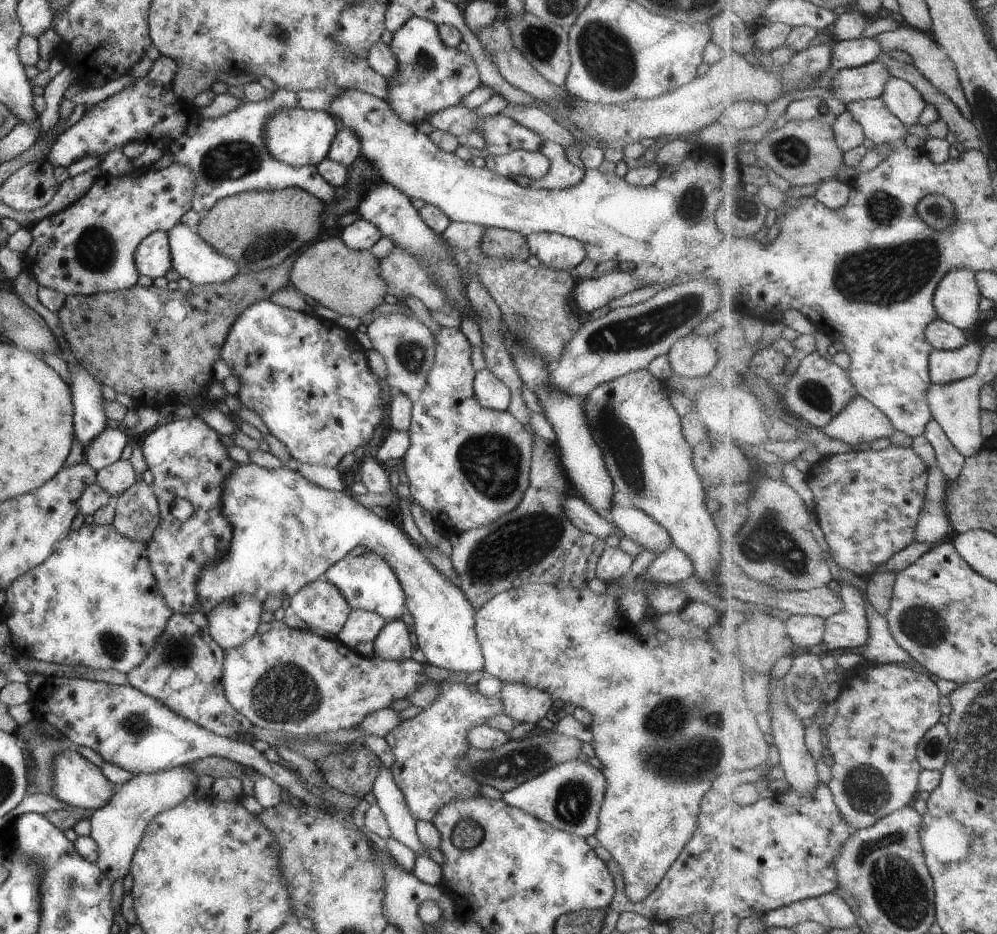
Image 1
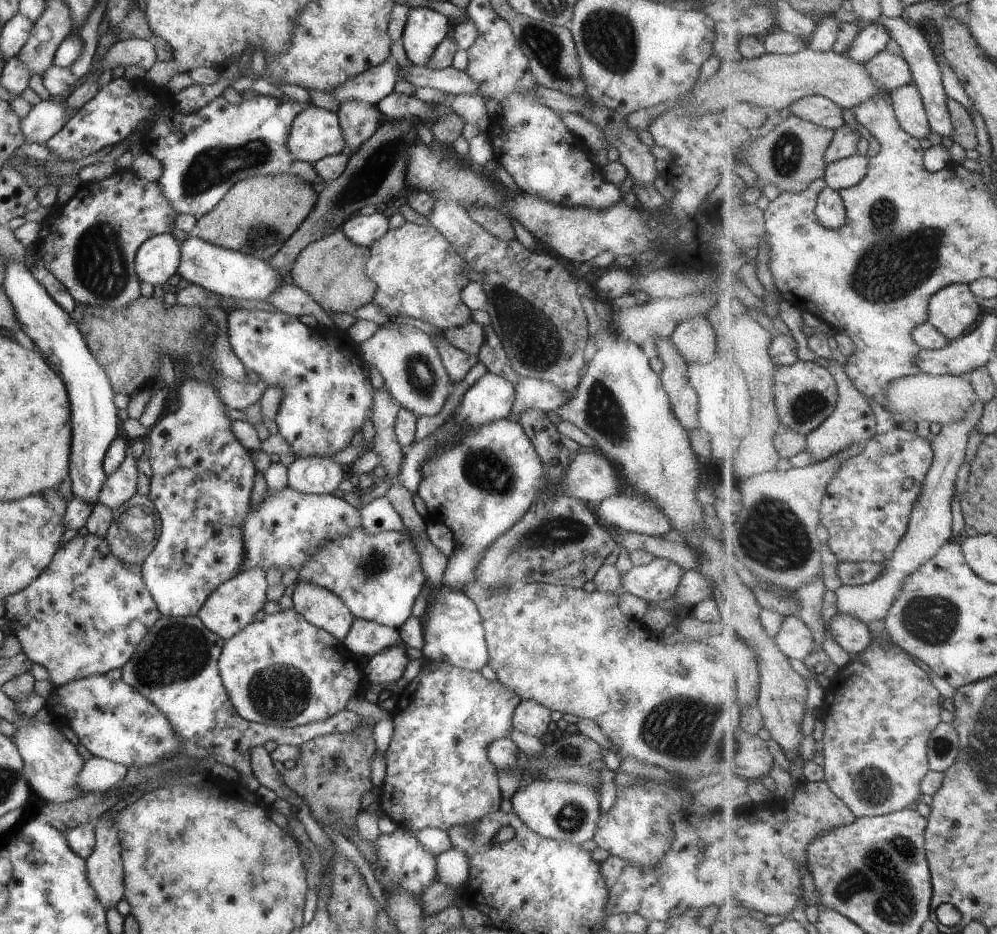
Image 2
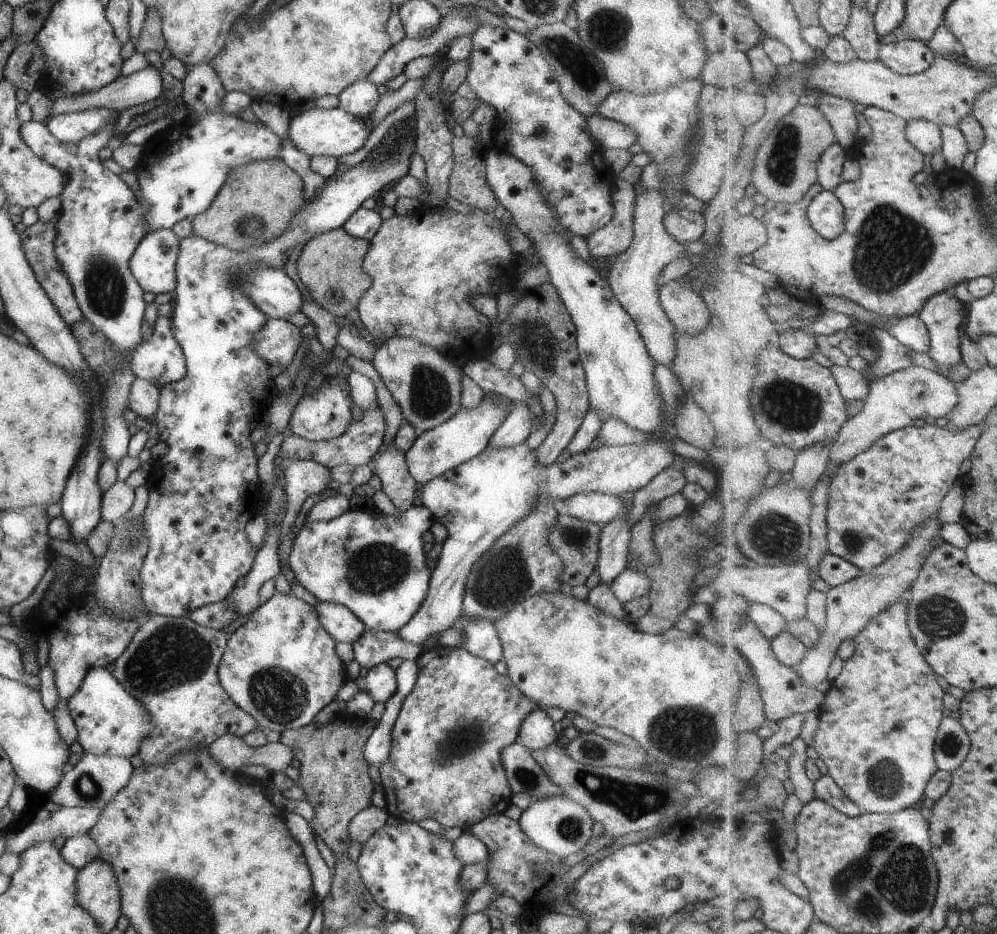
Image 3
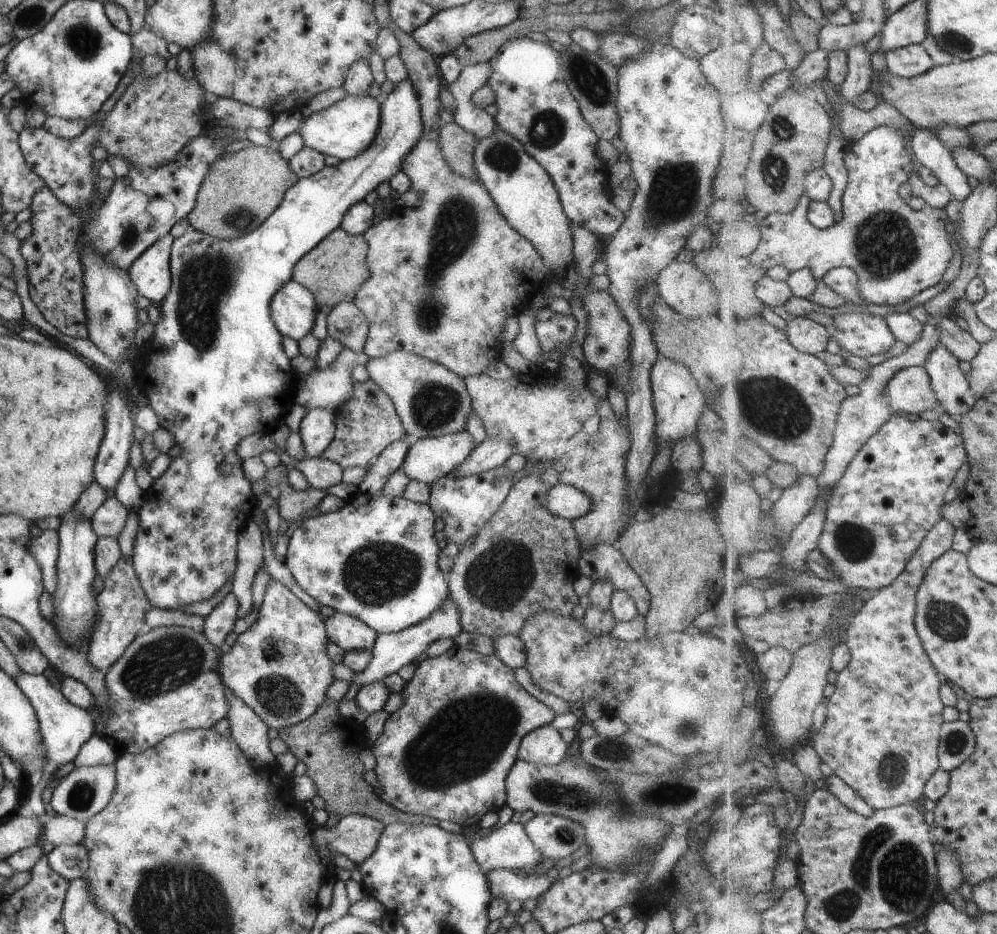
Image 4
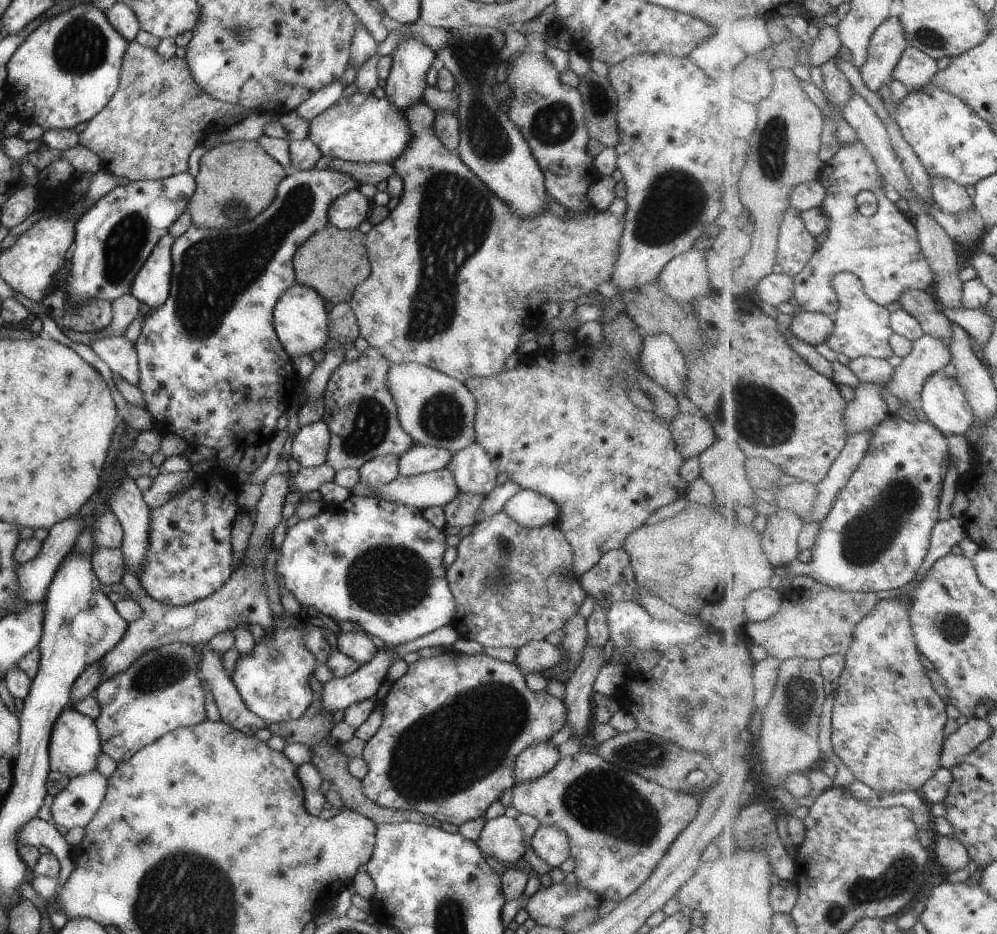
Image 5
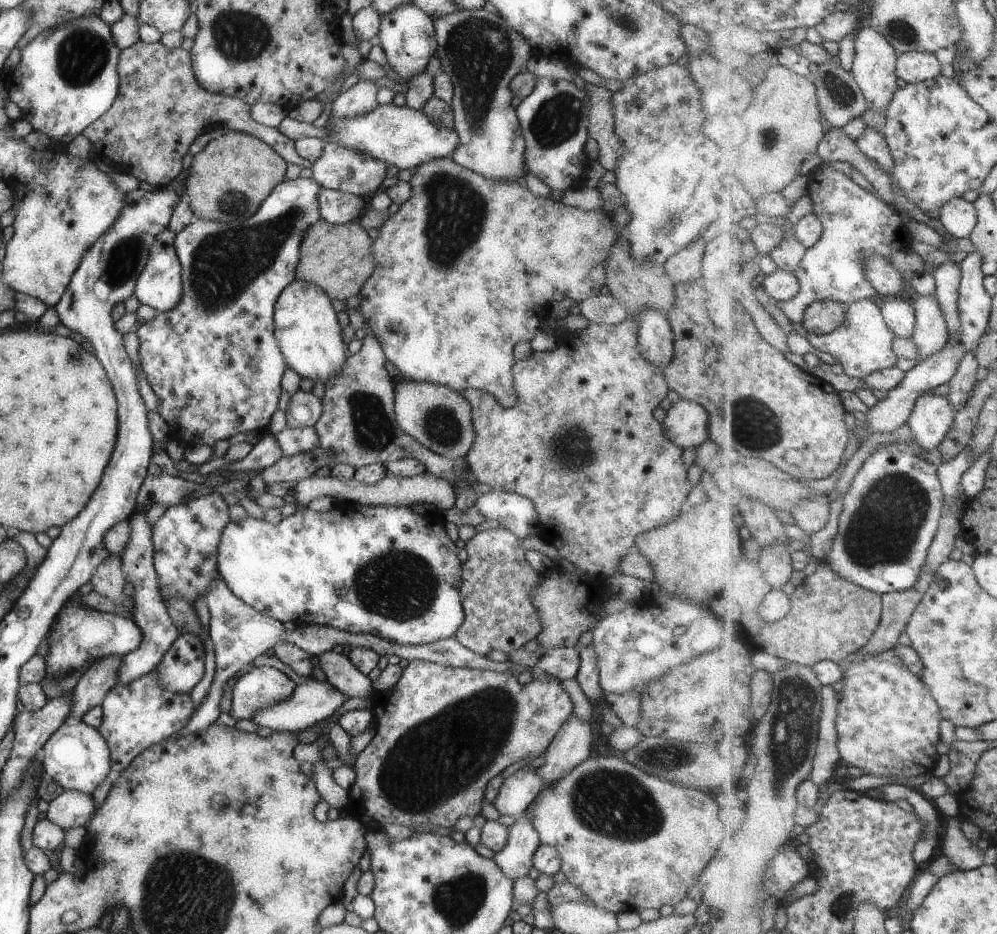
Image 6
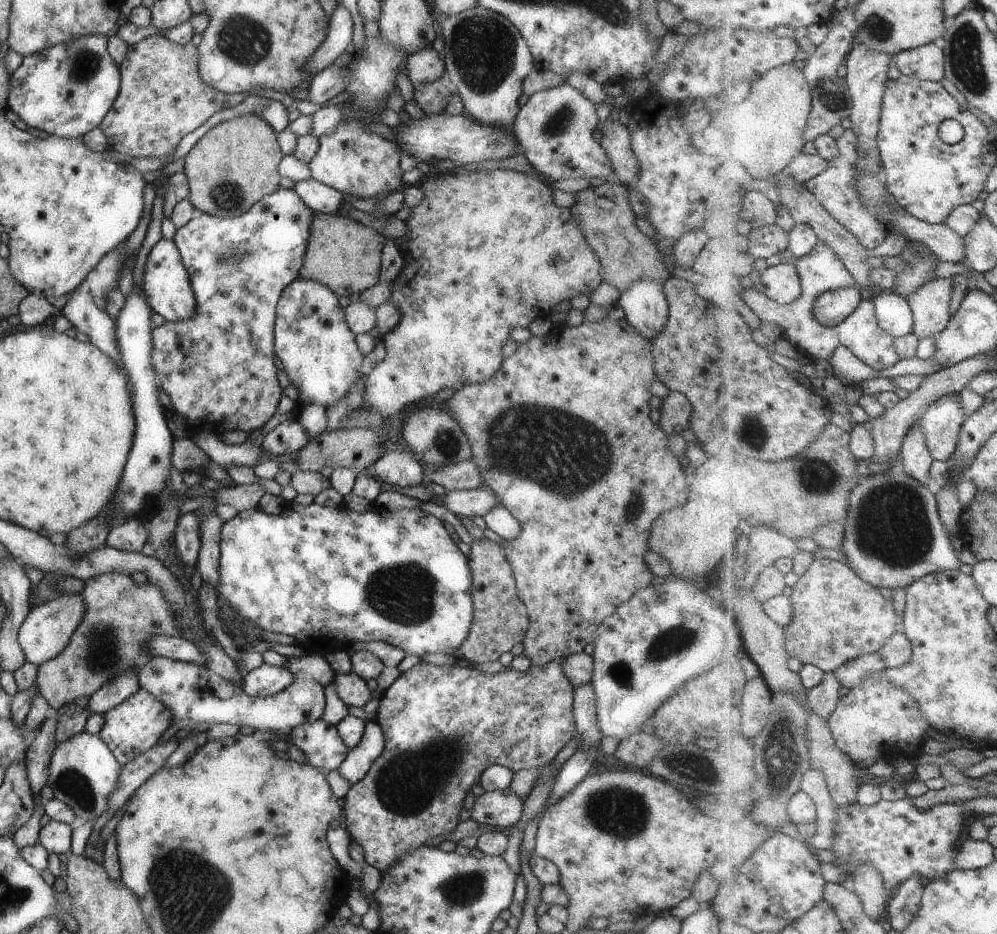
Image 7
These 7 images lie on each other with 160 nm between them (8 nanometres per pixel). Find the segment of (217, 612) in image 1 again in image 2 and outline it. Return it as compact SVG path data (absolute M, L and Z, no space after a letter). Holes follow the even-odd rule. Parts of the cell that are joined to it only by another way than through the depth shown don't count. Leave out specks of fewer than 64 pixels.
M255 566L217 586L213 593L207 596L196 616L203 622L207 630L217 634L225 642L233 634L241 632L247 624L254 622L253 616L262 610L263 604L265 604L266 589L265 570L261 566Z

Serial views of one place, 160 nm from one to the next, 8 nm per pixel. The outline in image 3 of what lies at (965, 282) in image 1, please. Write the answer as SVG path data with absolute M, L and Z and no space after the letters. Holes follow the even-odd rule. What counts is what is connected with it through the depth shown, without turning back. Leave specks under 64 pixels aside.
M952 290L937 294L926 303L926 306L921 310L919 317L927 326L931 338L931 350L928 356L937 364L941 372L949 371L953 366L957 366L963 360L961 350L961 336L963 329L961 326L965 324L967 317L968 305L965 305L955 298Z

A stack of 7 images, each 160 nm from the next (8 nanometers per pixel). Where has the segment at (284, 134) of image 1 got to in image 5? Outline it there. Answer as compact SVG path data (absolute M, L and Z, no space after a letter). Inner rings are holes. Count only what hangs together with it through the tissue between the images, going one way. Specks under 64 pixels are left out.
M368 94L365 100L353 100L353 102L357 102L357 108L353 114L349 114L347 104L351 103L351 98L340 97L335 100L327 110L323 110L308 122L309 134L306 138L319 148L322 155L331 159L392 165L395 158L399 158L399 154L403 154L403 150L411 142L409 122L403 114L404 111L391 106L385 97L378 100L372 94Z

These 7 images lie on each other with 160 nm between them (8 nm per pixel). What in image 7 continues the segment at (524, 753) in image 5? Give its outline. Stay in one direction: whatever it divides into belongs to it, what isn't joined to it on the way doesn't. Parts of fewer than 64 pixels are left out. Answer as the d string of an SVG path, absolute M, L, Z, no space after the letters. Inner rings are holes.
M509 788L483 791L473 802L470 818L479 824L506 828L522 813L522 800Z

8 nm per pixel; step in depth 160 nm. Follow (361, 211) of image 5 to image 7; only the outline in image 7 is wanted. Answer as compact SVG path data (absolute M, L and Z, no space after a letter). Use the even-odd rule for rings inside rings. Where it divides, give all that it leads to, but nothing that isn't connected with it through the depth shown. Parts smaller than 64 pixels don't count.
M311 177L297 181L292 189L313 213L335 214L343 198L342 192L321 184Z

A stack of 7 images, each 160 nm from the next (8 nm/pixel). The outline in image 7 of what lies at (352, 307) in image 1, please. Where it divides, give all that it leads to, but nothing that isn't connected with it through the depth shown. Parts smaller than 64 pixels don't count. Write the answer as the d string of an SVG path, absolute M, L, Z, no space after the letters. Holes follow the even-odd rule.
M313 213L298 276L323 283L335 296L359 294L377 282L383 237L363 224L337 214Z

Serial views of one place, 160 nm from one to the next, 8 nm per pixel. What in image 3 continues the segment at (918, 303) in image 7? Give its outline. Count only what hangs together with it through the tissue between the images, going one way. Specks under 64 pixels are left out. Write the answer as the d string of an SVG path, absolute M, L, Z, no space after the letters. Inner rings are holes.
M911 366L870 383L865 402L865 408L859 412L859 415L848 418L835 441L826 471L827 476L833 472L838 474L843 464L853 460L861 452L869 450L879 438L891 432L914 427L927 416L935 419L949 417L959 404L959 394L955 384L947 376L927 368Z

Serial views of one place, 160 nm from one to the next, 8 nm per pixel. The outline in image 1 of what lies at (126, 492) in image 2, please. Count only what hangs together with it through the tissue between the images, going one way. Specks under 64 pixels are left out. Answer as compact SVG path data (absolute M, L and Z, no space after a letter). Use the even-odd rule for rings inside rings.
M125 457L117 459L96 472L95 483L114 498L131 486L132 482L135 482L135 472Z

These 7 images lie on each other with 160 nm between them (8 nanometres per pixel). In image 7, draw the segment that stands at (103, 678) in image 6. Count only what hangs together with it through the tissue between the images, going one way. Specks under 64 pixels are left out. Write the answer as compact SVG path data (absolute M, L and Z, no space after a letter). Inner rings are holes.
M79 697L71 702L64 702L56 712L57 726L55 726L56 746L66 738L72 737L84 730L87 717L91 714L88 709L88 698Z

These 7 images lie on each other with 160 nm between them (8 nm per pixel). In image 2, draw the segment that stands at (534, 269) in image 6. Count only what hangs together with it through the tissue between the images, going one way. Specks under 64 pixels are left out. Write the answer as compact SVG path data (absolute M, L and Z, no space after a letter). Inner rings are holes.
M404 221L399 228L389 229L381 238L377 238L368 251L369 258L365 262L364 274L375 284L371 304L377 305L385 312L387 318L396 316L399 312L439 328L442 332L472 322L470 311L459 298L459 292L469 282L467 276L471 268L435 228Z

